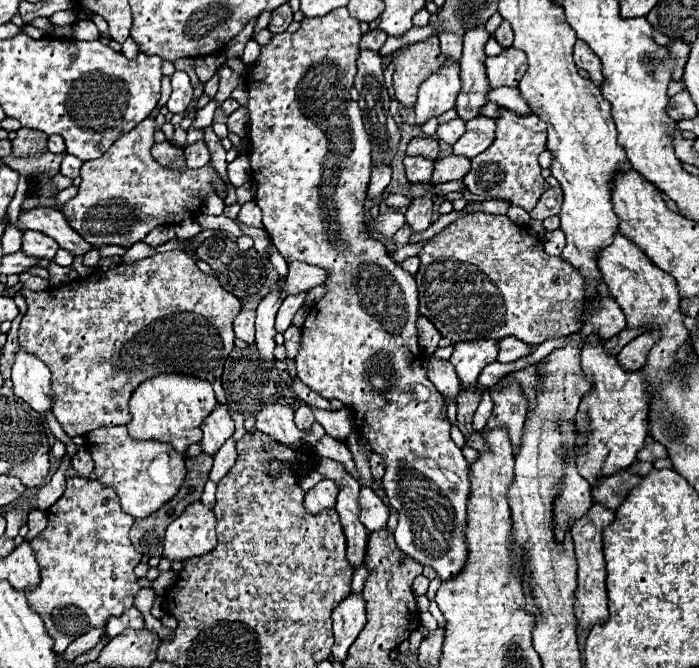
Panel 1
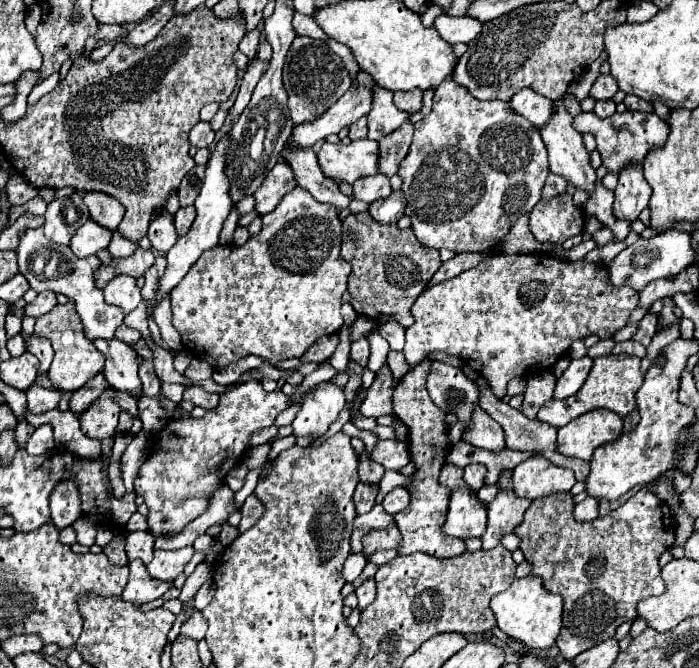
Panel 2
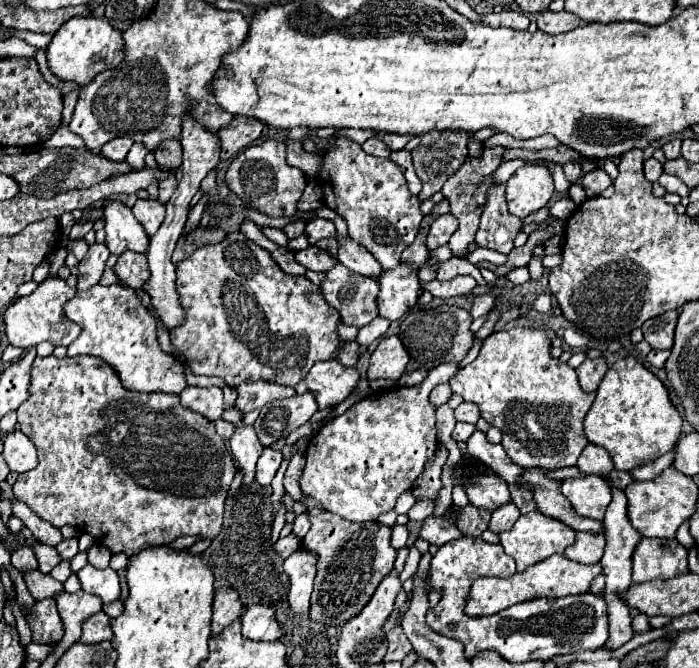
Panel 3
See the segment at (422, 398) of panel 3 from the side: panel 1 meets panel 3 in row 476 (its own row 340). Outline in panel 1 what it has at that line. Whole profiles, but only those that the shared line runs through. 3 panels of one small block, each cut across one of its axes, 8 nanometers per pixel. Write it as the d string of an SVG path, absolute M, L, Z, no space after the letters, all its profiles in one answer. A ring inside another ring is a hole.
M346 8L340 10L332 10L326 16L320 18L304 18L302 26L298 32L290 34L290 32L282 32L282 34L274 34L270 38L268 44L264 44L260 48L260 56L256 62L252 62L248 74L244 76L244 84L248 90L248 138L250 138L250 168L252 168L252 176L258 182L258 192L254 202L260 206L262 214L264 214L264 230L268 232L272 244L278 248L278 252L284 256L286 262L306 262L312 266L320 266L324 268L330 278L324 284L326 286L326 296L310 310L304 326L302 326L302 340L300 340L300 350L296 354L296 368L298 368L298 378L316 394L320 394L326 400L340 400L344 402L344 406L352 408L356 414L356 426L362 432L362 438L370 442L372 452L380 454L386 462L386 474L382 478L382 484L386 488L386 496L390 498L390 504L396 508L398 512L398 526L394 530L394 538L398 548L412 556L414 560L418 560L422 566L432 566L438 574L438 578L442 580L450 580L452 576L456 576L464 562L466 562L466 544L464 544L464 530L466 530L466 502L468 502L468 494L470 494L470 480L468 480L468 462L462 456L462 450L452 442L450 438L450 422L446 418L446 402L442 398L442 394L432 386L432 382L428 382L426 374L424 374L424 364L416 364L422 358L422 352L418 350L418 332L416 332L416 320L420 316L418 312L418 290L416 290L416 282L414 276L404 272L398 264L394 264L384 248L382 242L374 240L372 236L362 234L364 230L364 198L366 198L366 188L370 182L370 136L364 130L362 124L362 112L358 108L358 104L350 98L350 88L352 88L352 80L356 76L356 58L358 58L358 42L360 42L360 24L356 18L352 18L348 14Z

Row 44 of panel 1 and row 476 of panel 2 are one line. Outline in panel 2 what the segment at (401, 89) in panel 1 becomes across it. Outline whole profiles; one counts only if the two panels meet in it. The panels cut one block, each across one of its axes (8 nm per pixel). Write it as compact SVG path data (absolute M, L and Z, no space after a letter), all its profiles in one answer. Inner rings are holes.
M422 360L416 368L412 368L396 386L394 398L392 398L394 414L408 426L410 460L416 464L412 480L406 484L406 490L410 492L410 504L408 508L404 508L402 512L394 516L394 522L402 532L402 544L398 546L398 556L426 552L436 558L452 558L452 556L460 556L466 550L466 544L442 532L446 512L448 512L450 490L438 484L438 476L450 452L450 440L448 440L448 424L444 422L446 412L440 410L430 400L428 390L426 390L428 368L430 368L430 360Z

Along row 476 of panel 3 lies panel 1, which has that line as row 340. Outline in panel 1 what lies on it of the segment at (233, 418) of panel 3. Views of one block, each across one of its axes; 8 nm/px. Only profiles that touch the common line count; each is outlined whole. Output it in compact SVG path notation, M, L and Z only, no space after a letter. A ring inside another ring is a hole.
M240 310L240 314L232 322L236 338L254 344L254 318L256 318L254 310Z

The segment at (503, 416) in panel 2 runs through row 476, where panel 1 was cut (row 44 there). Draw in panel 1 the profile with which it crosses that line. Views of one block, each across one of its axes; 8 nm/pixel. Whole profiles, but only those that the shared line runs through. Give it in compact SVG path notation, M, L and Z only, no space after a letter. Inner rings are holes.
M578 40L578 46L574 48L574 56L578 58L578 68L586 70L590 74L592 84L596 84L598 88L604 84L604 74L602 74L602 64L596 58L596 54L592 54L592 50L588 50L588 44Z

